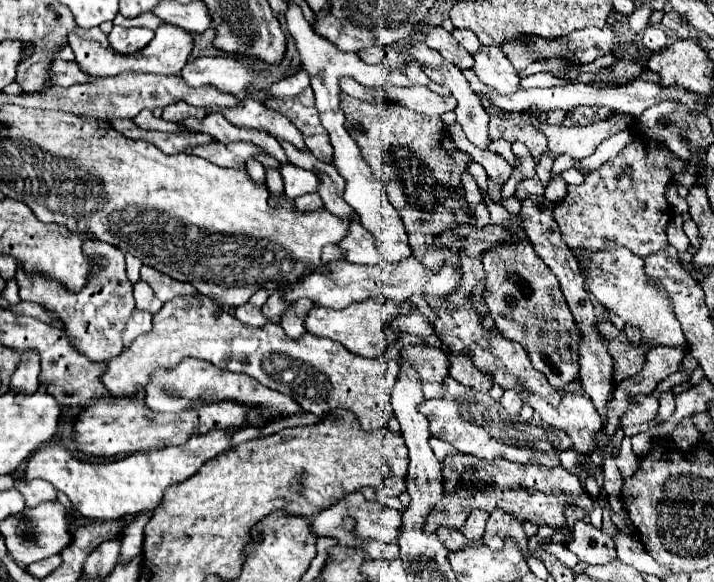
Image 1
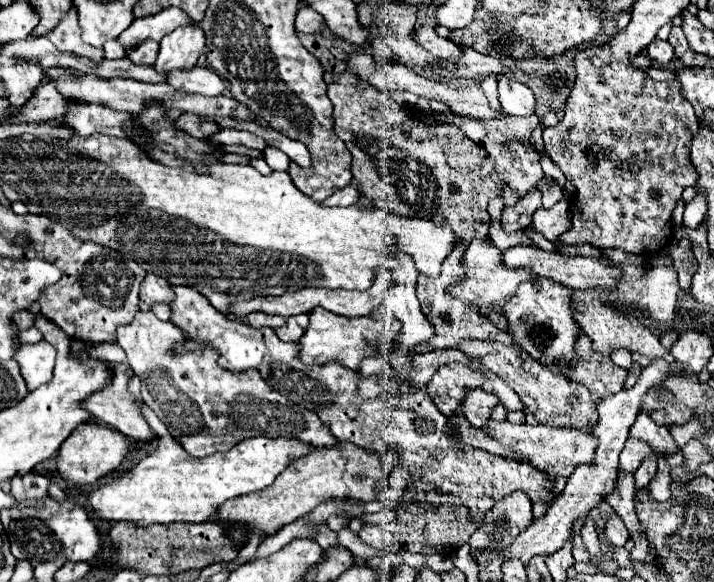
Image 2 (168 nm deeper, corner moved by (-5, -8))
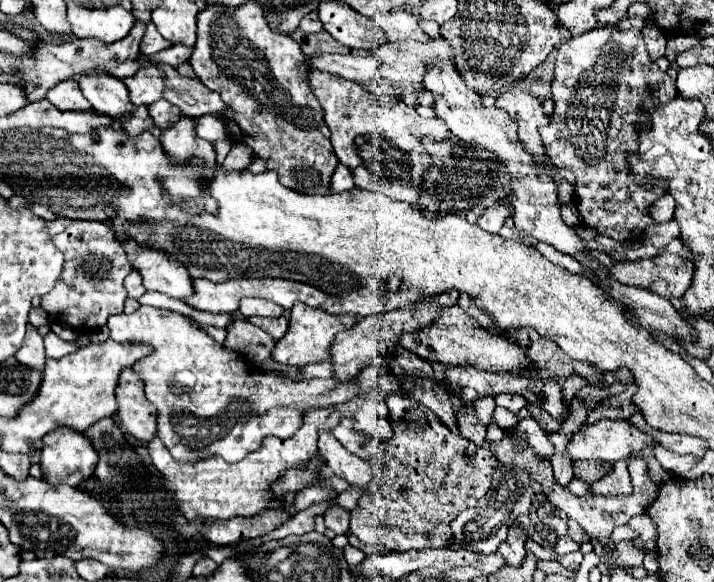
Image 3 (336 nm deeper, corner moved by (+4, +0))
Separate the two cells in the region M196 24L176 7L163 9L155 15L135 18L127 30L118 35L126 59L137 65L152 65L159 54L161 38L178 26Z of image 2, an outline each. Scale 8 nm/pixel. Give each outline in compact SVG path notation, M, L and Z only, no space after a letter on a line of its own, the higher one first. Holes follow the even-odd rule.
M176 7L163 9L155 15L148 17L135 18L127 30L118 35L118 41L125 52L143 43L143 41L161 42L161 38L178 26L196 24L185 12Z
M143 41L139 45L132 47L131 50L126 52L126 59L137 65L152 65L154 66L155 60L159 54L160 42L157 41Z

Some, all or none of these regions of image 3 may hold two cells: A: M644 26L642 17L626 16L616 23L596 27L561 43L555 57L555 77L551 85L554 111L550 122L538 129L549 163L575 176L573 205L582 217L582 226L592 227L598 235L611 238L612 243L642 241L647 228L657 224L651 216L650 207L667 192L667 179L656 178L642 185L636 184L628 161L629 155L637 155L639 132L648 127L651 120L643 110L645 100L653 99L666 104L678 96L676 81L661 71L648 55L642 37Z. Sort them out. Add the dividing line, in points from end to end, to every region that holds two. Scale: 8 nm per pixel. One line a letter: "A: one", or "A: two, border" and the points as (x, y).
A: one

